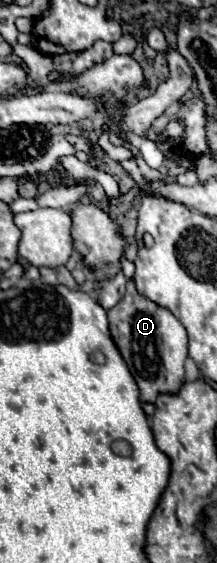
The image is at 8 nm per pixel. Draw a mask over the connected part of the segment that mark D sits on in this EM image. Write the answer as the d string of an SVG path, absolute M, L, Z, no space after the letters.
M134 280L126 282L124 298L108 310L112 338L124 356L138 388L142 402L154 402L160 392L178 392L184 382L184 360L188 356L186 328L164 306L138 294Z

